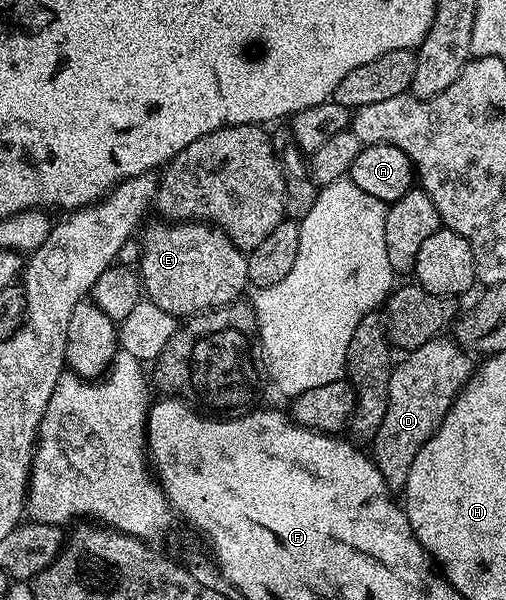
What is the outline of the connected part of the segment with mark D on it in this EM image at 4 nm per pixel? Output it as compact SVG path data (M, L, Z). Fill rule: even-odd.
M447 336L431 337L422 347L411 350L405 361L395 362L392 374L390 375L390 391L386 403L386 415L382 415L382 423L376 432L376 438L370 442L370 456L376 464L378 471L389 490L403 490L406 479L410 475L410 467L414 467L414 455L422 451L422 447L438 431L442 419L450 411L450 407L456 402L464 384L472 378L474 372L474 361L465 350L456 344L455 340Z

